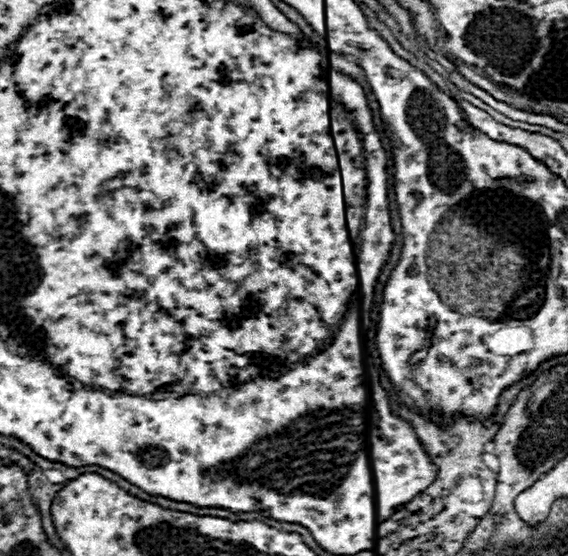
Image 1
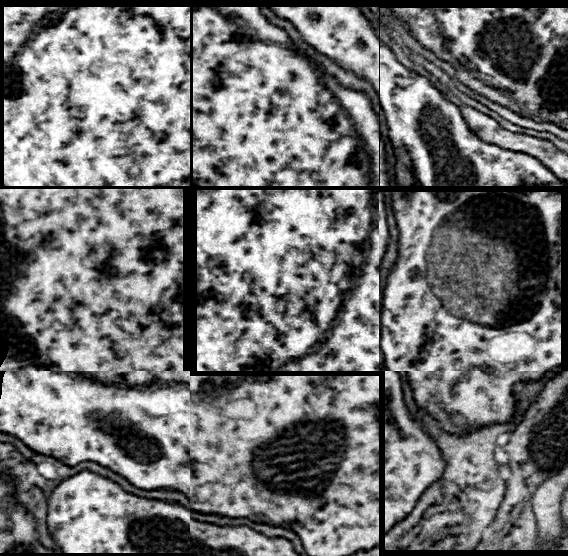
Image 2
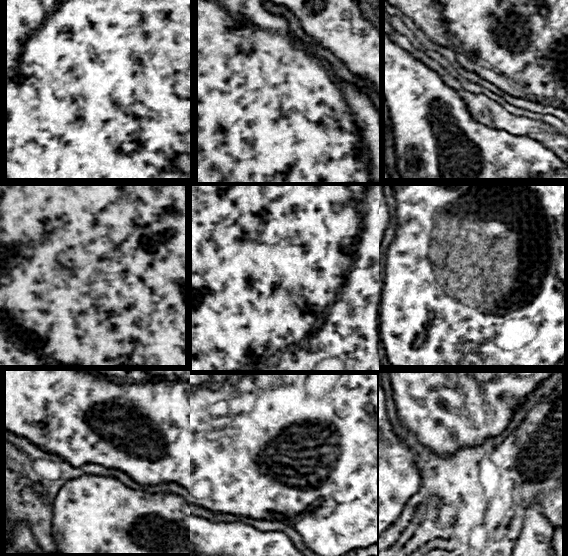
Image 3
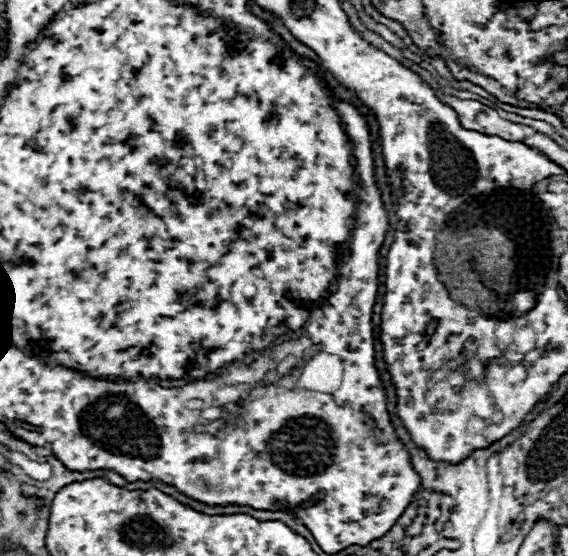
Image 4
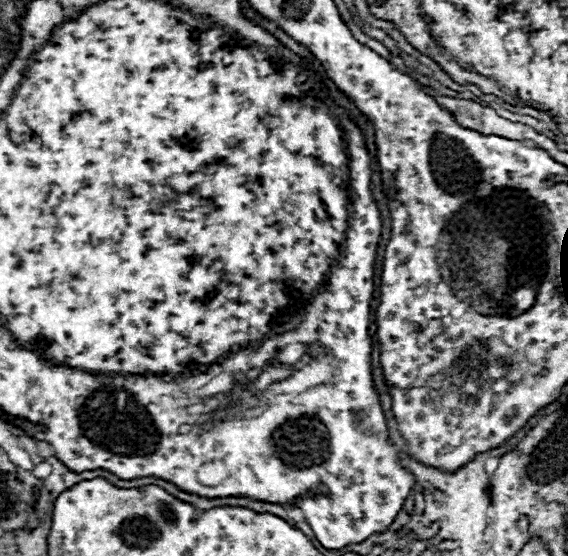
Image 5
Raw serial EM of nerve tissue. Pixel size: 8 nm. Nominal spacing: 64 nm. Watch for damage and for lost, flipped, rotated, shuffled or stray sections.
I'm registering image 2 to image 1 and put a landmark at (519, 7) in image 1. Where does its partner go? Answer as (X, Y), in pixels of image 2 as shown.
(528, 14)

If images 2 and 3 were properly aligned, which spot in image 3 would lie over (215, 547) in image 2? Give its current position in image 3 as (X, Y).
(213, 546)

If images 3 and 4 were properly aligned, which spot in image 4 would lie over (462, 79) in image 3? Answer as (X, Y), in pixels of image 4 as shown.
(456, 86)

